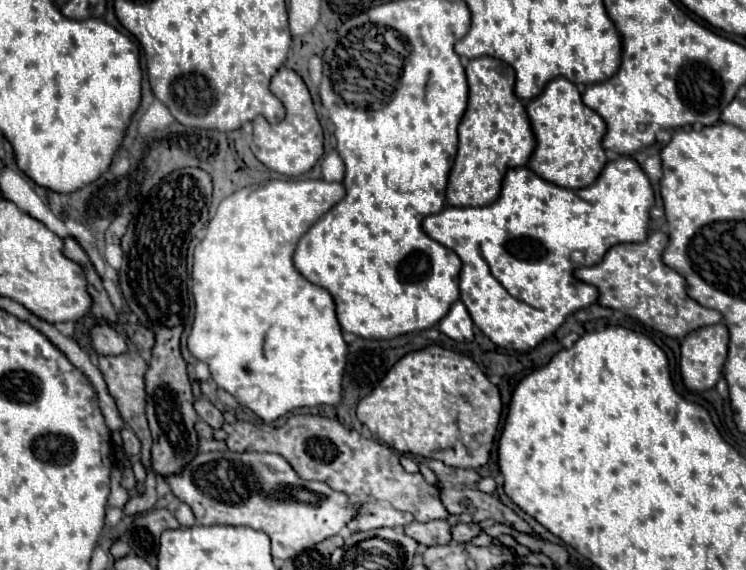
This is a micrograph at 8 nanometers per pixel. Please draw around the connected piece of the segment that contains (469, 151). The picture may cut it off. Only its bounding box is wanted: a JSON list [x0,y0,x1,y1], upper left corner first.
[446,56,534,206]

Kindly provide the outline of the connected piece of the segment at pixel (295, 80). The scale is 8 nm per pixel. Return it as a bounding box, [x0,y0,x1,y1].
[252,66,324,176]

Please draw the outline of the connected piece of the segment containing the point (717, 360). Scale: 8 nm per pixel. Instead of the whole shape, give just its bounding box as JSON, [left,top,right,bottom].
[680,326,728,390]

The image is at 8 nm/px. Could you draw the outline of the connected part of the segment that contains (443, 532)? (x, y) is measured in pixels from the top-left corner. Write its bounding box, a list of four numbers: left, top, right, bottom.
[404,520,450,546]

